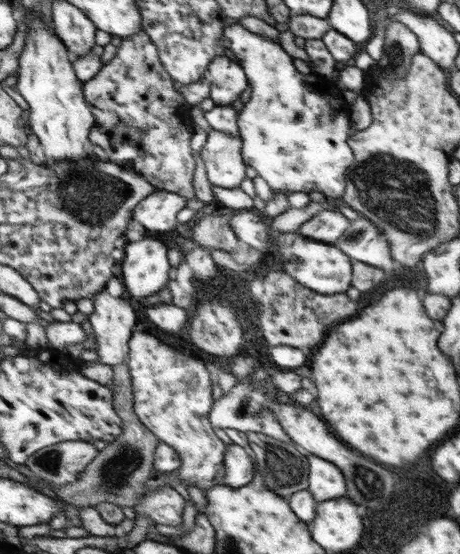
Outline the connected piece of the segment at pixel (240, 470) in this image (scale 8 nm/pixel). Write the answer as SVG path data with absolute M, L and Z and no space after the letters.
M239 444L227 445L225 454L226 474L222 482L234 488L242 488L250 484L256 476L257 467L254 468L254 460L250 455L249 448Z

